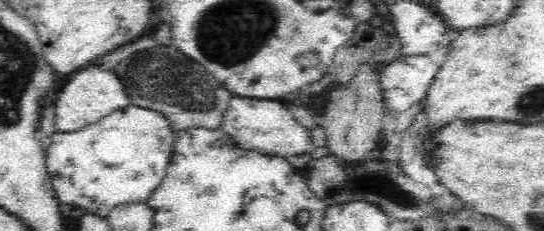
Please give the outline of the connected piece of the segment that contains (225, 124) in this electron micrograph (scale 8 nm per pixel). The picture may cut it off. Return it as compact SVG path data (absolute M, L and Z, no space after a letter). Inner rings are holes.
M235 96L221 115L219 129L224 131L240 148L256 150L276 157L295 156L312 150L309 132L298 124L293 114L277 99Z

